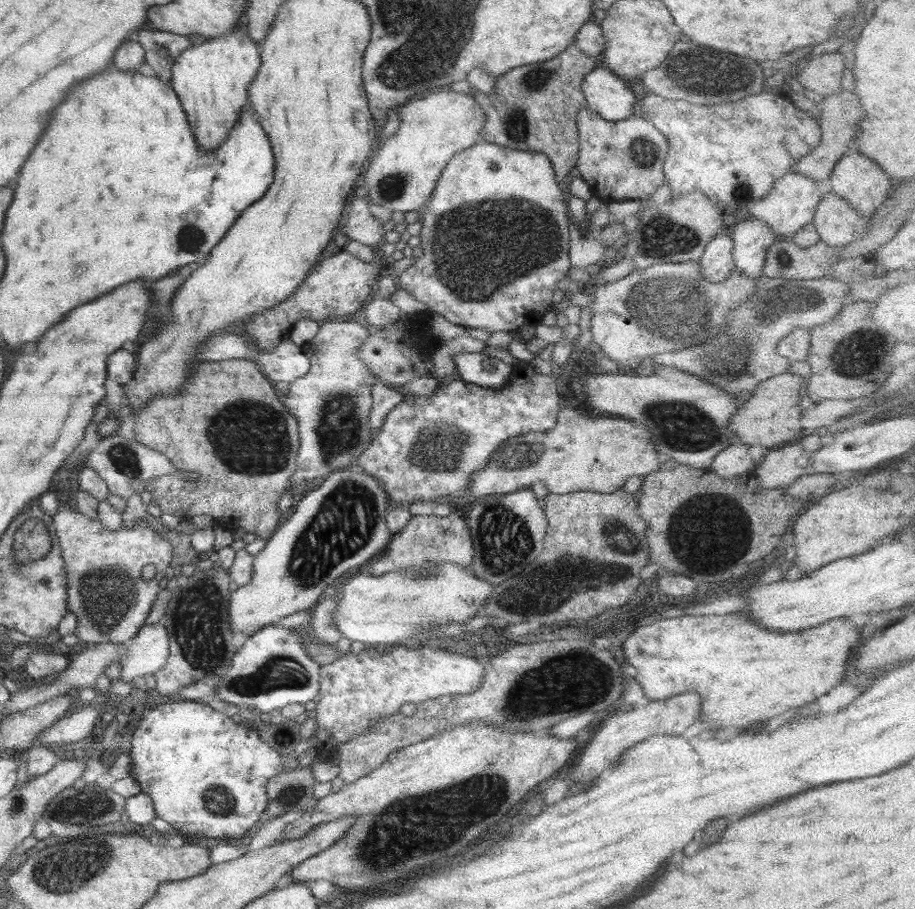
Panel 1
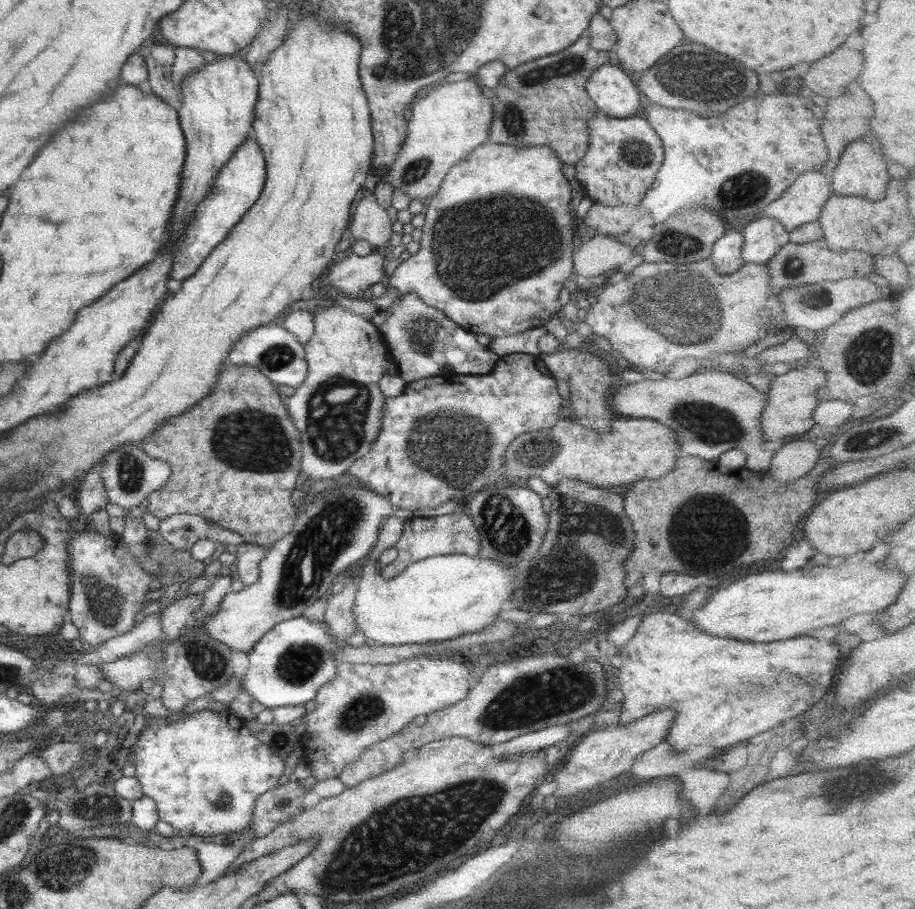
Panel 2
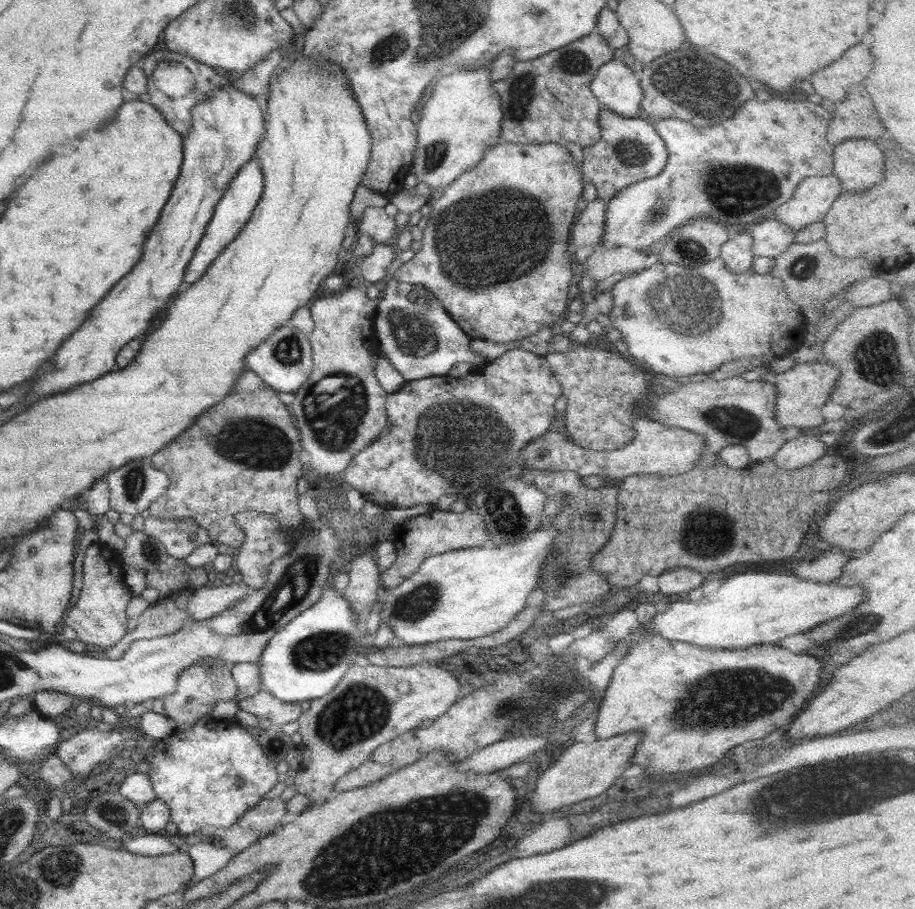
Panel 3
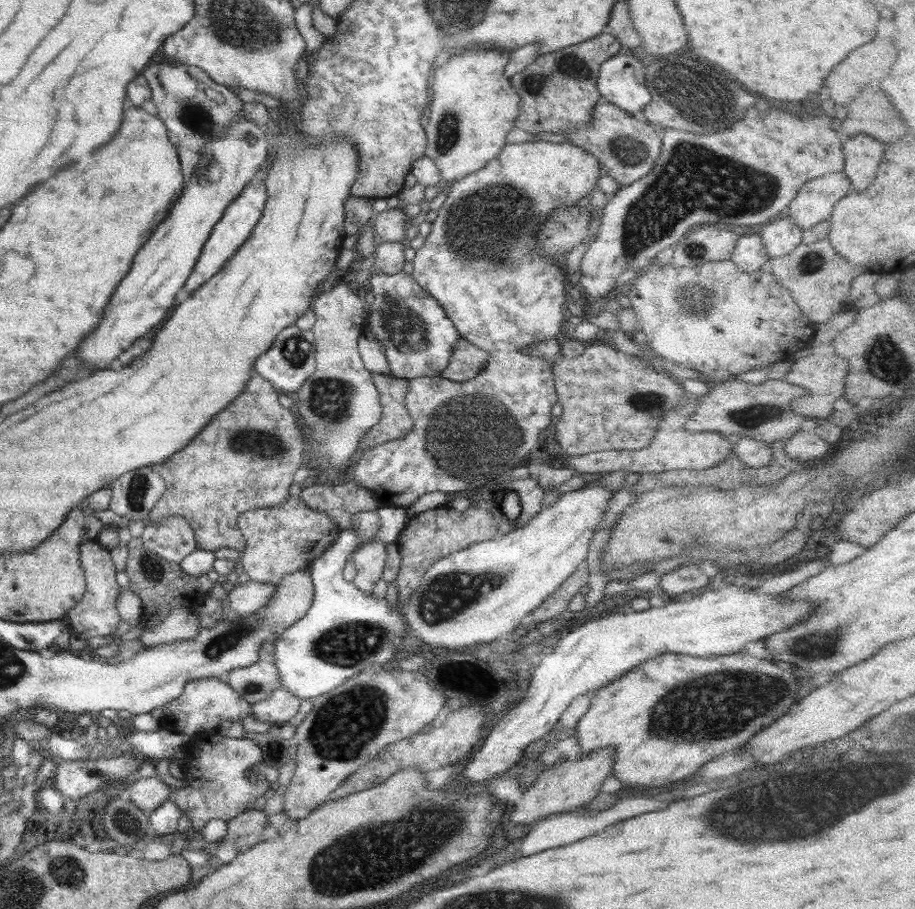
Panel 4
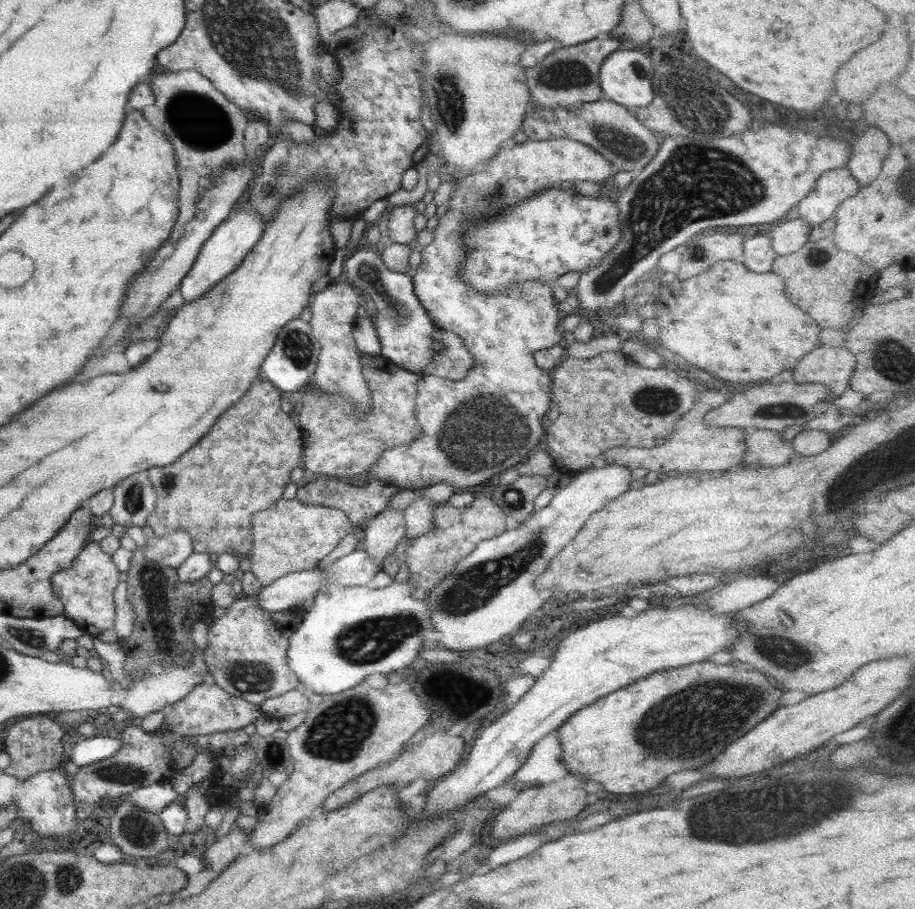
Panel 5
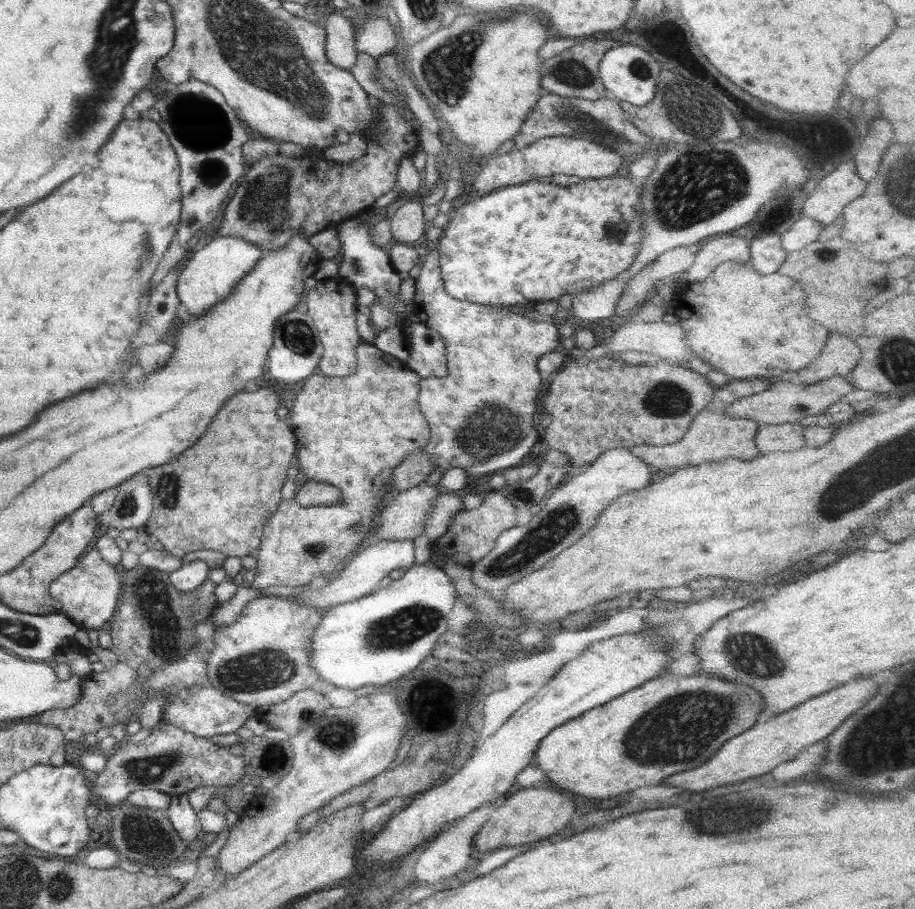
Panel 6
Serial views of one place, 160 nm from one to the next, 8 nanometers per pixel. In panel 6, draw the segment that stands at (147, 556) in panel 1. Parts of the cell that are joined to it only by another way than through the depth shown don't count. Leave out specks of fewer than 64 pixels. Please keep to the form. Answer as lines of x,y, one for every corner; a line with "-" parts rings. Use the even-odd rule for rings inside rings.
94,548
74,568
53,580
49,584
49,593
62,605
62,613
79,629
101,631
107,622
113,622
121,593
121,579
115,565
108,564

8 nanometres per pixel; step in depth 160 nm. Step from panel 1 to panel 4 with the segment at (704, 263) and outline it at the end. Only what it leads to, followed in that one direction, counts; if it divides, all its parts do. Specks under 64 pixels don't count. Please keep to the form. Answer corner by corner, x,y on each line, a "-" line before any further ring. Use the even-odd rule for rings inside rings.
742,236
729,258
742,272
754,272
767,268
770,256
763,245
761,236

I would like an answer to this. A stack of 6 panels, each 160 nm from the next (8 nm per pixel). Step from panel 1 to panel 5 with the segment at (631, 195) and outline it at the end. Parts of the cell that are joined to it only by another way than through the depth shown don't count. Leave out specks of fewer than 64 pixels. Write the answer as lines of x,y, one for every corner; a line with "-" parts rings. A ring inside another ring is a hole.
608,98
582,103
569,109
533,106
526,113
521,131
525,132
528,140
553,138
577,140
605,156
611,162
614,173
630,171
636,174
640,172
656,156
660,148
660,142
656,139
654,131
650,131
645,124
642,124
628,108

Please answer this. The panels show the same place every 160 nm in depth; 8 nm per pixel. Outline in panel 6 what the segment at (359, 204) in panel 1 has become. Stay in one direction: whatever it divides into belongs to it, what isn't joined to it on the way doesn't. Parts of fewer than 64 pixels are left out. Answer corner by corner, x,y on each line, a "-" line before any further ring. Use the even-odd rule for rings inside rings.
422,200
408,201
390,218
391,233
395,242
411,244
426,237
426,220

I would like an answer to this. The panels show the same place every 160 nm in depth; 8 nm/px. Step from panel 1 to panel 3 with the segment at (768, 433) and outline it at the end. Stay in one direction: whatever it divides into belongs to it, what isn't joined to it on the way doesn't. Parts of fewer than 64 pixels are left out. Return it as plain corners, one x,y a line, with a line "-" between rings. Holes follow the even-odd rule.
828,361
806,362
796,364
788,372
775,375
774,383
777,388
775,419
783,429
790,427
814,428
826,420
823,416
823,407
829,400
829,395
835,387
837,378
841,375

